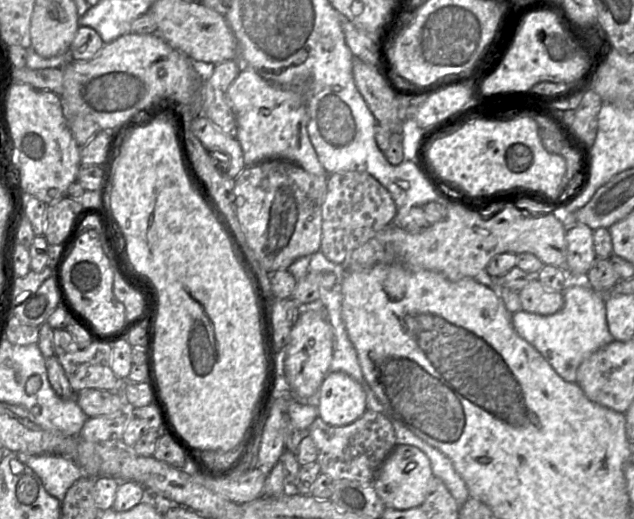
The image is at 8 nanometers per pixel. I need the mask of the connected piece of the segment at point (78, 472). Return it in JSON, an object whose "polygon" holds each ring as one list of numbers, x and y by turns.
{"polygon":[[58,454,24,455,24,462,40,477,46,491,61,503,68,489,86,476,73,460]]}

